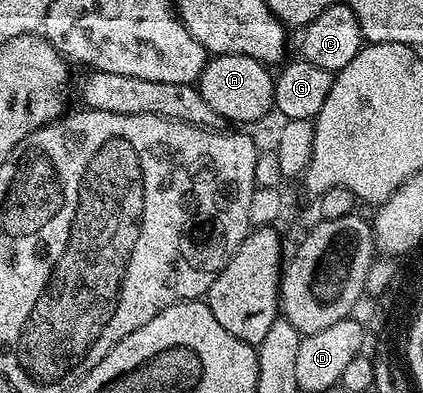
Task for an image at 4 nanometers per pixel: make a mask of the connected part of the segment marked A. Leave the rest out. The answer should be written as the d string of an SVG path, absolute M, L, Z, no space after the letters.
M219 54L206 61L199 79L199 89L203 100L207 100L207 104L211 104L211 108L215 108L215 112L219 112L219 116L223 116L226 123L257 122L268 110L274 109L274 81L275 78L270 67L266 66L264 62L251 60L251 56L243 56L242 54Z

